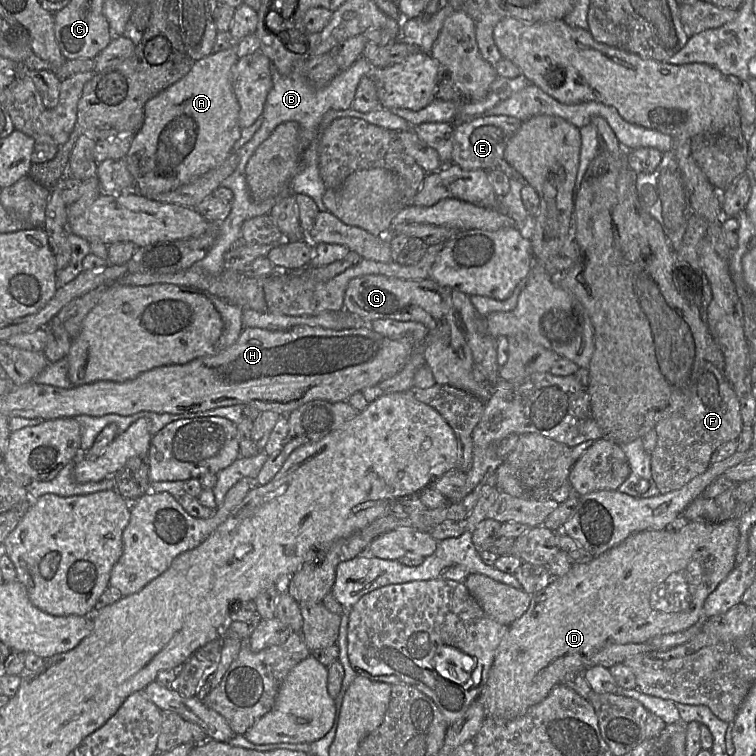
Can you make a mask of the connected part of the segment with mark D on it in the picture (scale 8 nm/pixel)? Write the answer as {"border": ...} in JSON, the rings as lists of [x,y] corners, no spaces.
{"border":[[[731,518],[719,524],[689,521],[685,527],[676,533],[670,533],[666,529],[640,531],[632,534],[626,540],[603,554],[594,557],[591,562],[573,564],[565,575],[553,577],[547,587],[532,595],[528,610],[509,626],[508,632],[502,638],[495,651],[488,679],[476,699],[484,706],[486,717],[509,721],[524,715],[530,707],[545,699],[556,685],[562,683],[568,673],[584,672],[585,675],[585,670],[589,668],[590,658],[606,644],[646,643],[654,637],[681,632],[693,625],[700,624],[703,621],[703,606],[707,597],[736,566],[739,536],[740,531],[737,518]]]}

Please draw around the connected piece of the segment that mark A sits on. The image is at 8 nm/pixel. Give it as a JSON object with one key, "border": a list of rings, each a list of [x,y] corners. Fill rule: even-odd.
{"border":[[[235,48],[213,52],[196,61],[181,80],[147,101],[144,106],[143,126],[134,134],[124,158],[133,176],[137,193],[174,190],[219,166],[229,157],[242,130],[238,121],[240,107],[232,85],[232,73],[238,59]]]}

